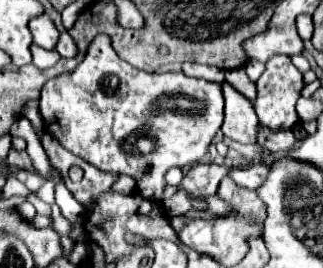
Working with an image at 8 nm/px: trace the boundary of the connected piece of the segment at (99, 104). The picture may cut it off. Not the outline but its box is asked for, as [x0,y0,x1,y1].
[40,33,222,201]

